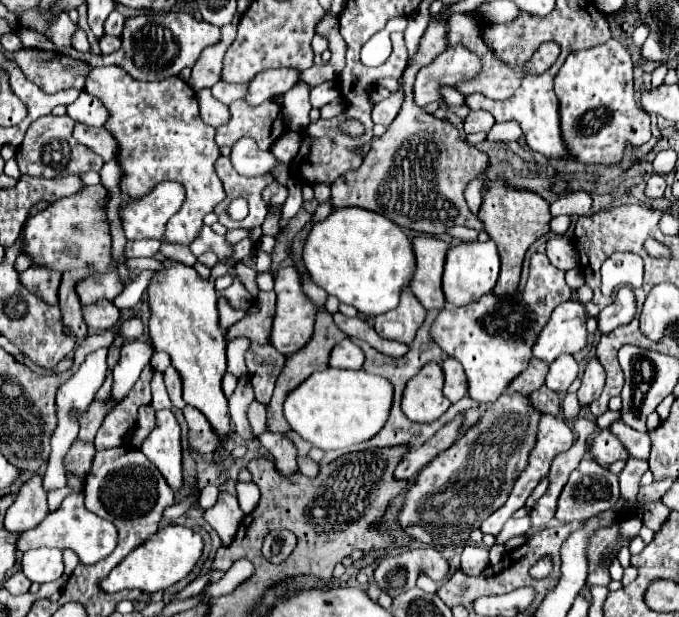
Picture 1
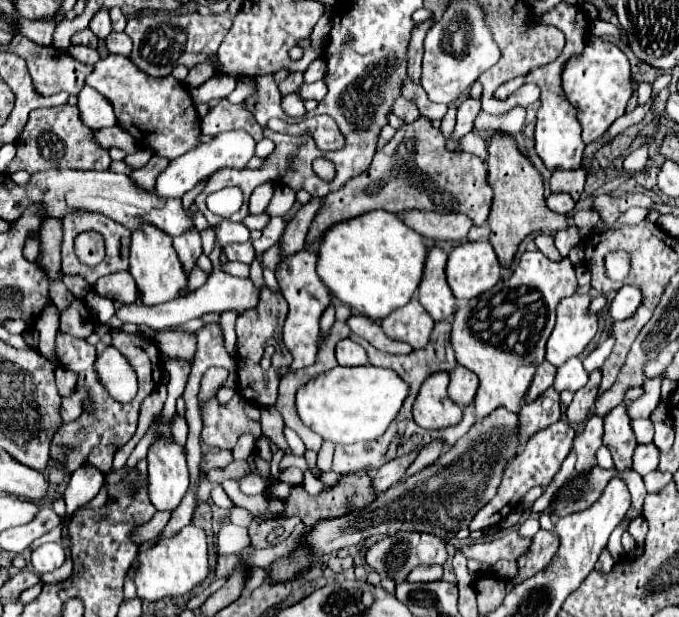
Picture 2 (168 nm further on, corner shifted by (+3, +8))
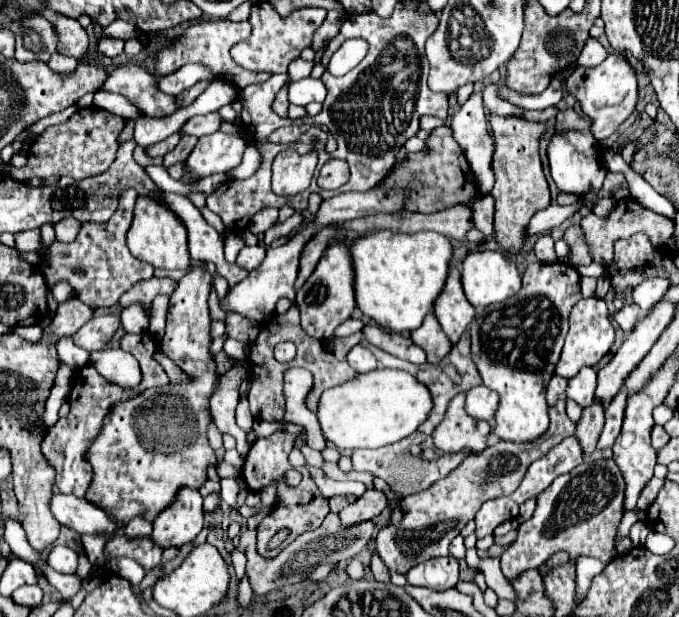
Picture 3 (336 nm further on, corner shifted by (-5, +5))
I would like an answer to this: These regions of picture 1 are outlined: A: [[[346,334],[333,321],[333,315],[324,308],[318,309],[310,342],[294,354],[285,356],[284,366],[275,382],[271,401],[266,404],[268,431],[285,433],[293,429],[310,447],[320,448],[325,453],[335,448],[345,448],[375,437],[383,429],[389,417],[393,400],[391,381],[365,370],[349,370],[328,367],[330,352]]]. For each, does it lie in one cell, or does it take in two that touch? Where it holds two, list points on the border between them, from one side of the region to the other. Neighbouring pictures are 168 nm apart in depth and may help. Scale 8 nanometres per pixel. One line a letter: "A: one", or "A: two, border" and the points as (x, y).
A: two, border (328, 367), (313, 372), (284, 398), (282, 414), (290, 428)

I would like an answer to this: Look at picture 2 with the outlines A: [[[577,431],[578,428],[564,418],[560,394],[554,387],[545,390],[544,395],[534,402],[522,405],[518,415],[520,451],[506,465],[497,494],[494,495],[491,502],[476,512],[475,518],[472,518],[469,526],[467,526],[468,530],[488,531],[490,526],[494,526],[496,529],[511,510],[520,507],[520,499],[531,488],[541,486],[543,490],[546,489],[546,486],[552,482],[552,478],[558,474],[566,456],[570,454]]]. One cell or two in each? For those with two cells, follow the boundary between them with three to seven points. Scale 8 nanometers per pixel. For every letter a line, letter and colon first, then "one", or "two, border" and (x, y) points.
A: two, border (563, 418), (561, 417), (557, 421), (536, 431), (520, 448)

